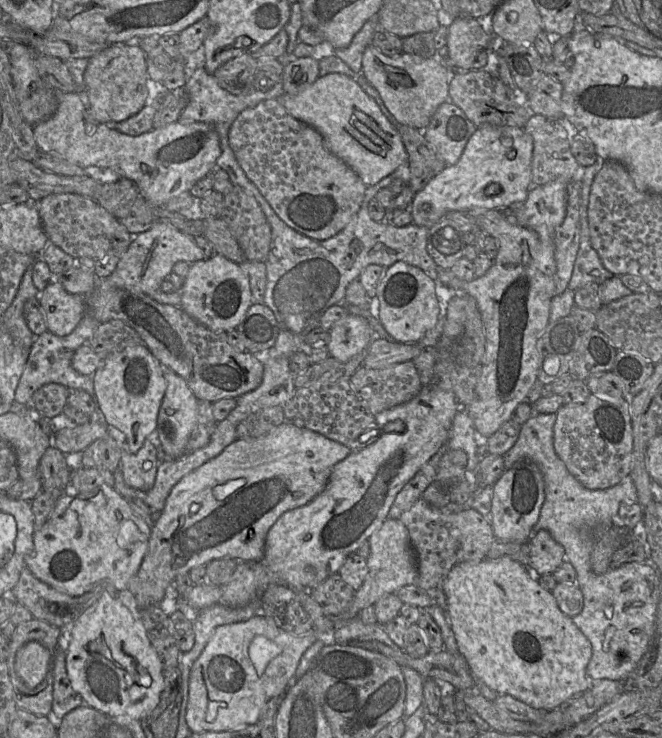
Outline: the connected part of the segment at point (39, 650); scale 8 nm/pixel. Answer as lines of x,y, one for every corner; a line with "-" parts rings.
29,641
18,651
16,671
30,688
40,685
46,678
52,664
52,654
38,641

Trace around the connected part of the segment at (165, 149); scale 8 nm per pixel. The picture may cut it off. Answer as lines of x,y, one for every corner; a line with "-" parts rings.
55,91
58,108
54,115
33,127
34,138
41,151
55,154
82,168
109,168
119,176
134,181
141,197
156,206
190,191
204,176
213,173
221,154
219,135
205,122
171,123
137,136
119,132
115,122
93,124
86,118
86,91

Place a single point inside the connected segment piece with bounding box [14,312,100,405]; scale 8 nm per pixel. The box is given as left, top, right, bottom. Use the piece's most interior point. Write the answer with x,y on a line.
50,359

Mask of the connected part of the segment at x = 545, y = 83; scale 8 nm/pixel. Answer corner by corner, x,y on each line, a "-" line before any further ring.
544,75
528,93
529,108
534,114
549,119
563,117
561,98
563,85
554,78

